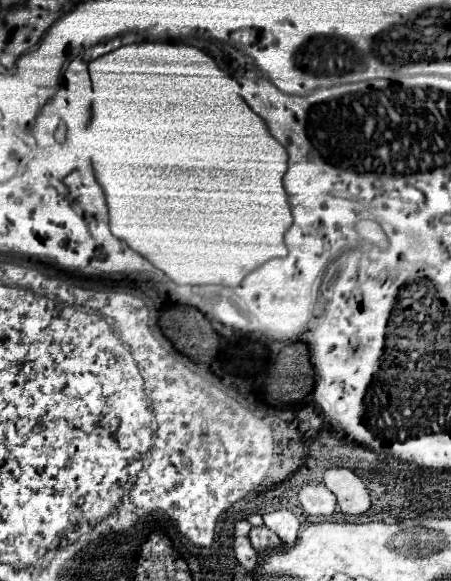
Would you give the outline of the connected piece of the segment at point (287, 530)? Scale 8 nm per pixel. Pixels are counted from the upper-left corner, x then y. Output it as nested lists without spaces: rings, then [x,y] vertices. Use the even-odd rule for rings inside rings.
[[[277,510],[277,512],[263,514],[263,520],[265,520],[265,526],[269,530],[273,530],[283,540],[283,544],[293,546],[293,542],[297,540],[297,532],[299,532],[301,524],[291,510]]]

